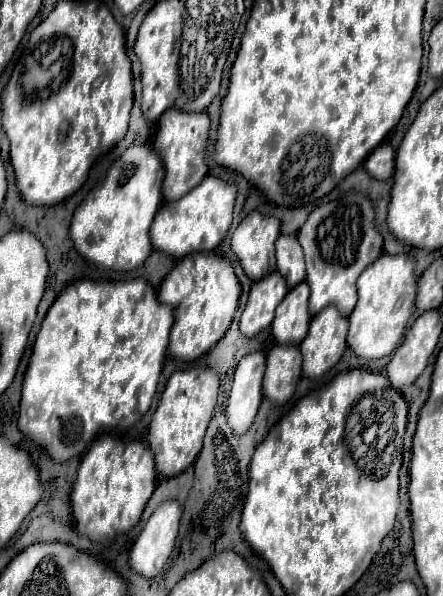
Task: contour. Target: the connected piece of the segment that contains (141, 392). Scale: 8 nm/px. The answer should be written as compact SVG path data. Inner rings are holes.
M144 278L130 282L72 282L50 306L36 336L22 384L18 430L40 444L54 462L82 456L104 428L134 426L150 408L162 372L174 310L160 304Z

